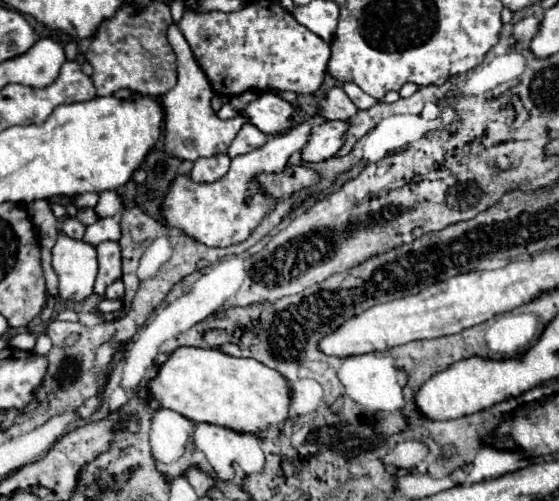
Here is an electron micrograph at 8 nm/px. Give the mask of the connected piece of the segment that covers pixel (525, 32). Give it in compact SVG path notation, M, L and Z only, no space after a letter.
M528 16L528 18L522 18L520 22L514 24L512 34L514 34L514 38L516 38L518 44L526 46L536 36L536 30L540 30L540 18Z

